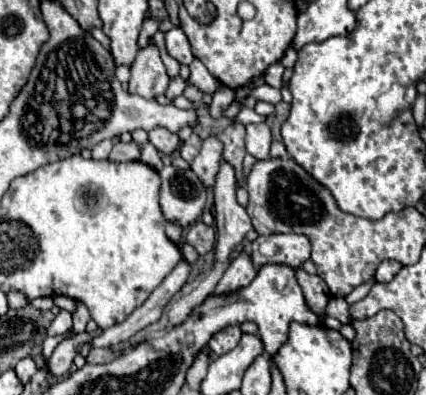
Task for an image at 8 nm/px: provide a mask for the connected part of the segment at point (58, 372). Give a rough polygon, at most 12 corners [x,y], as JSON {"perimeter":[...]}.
{"perimeter":[[75,333],[55,347],[49,373],[55,379],[67,375],[73,357],[89,333]]}

